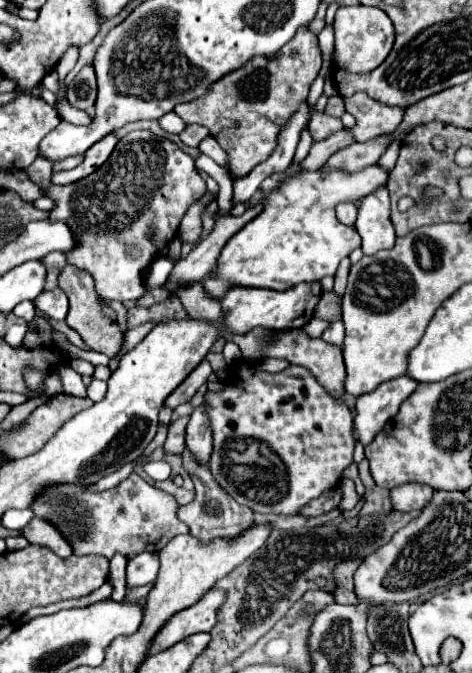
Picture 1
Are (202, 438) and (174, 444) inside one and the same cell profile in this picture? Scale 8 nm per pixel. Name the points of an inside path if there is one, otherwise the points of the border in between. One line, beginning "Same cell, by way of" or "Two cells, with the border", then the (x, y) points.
Two cells, with the border (185, 450), (185, 430), (187, 424), (189, 423), (189, 416)

